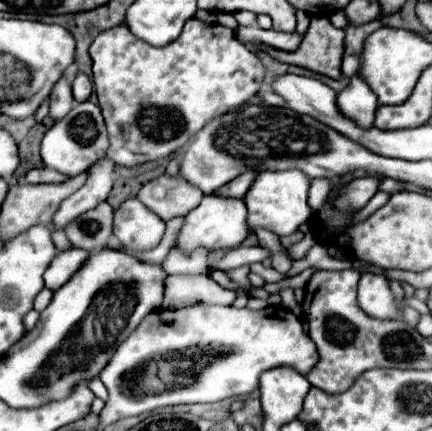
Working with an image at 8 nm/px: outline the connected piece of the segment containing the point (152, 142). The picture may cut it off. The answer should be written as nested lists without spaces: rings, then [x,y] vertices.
[[[194,17],[184,23],[180,37],[164,47],[152,47],[150,43],[136,39],[136,35],[128,31],[128,25],[122,23],[120,27],[112,27],[112,31],[104,31],[104,35],[94,39],[90,57],[94,61],[94,87],[108,127],[108,139],[112,143],[112,161],[128,169],[170,157],[174,151],[184,147],[214,115],[222,115],[224,111],[244,105],[264,81],[264,67],[260,59],[236,39],[232,29],[218,23],[206,25]]]

